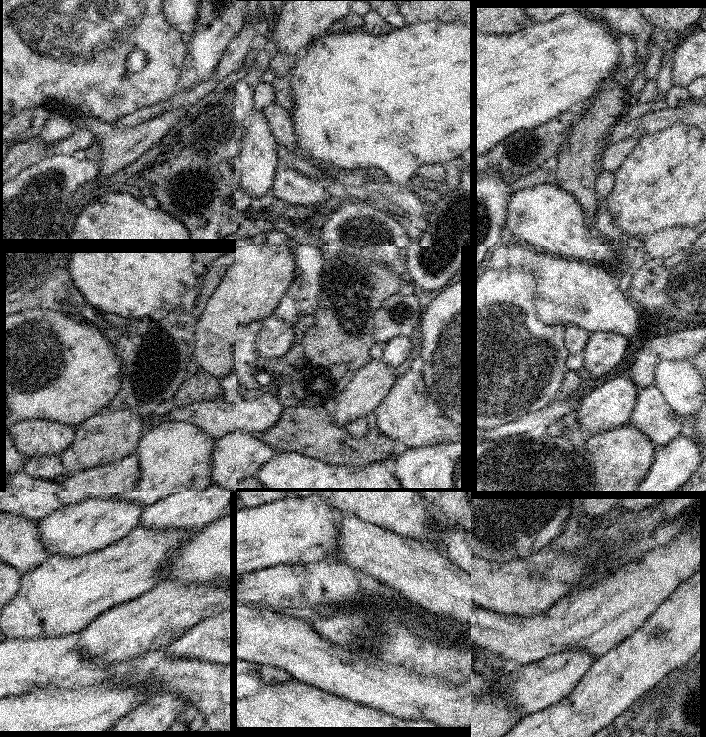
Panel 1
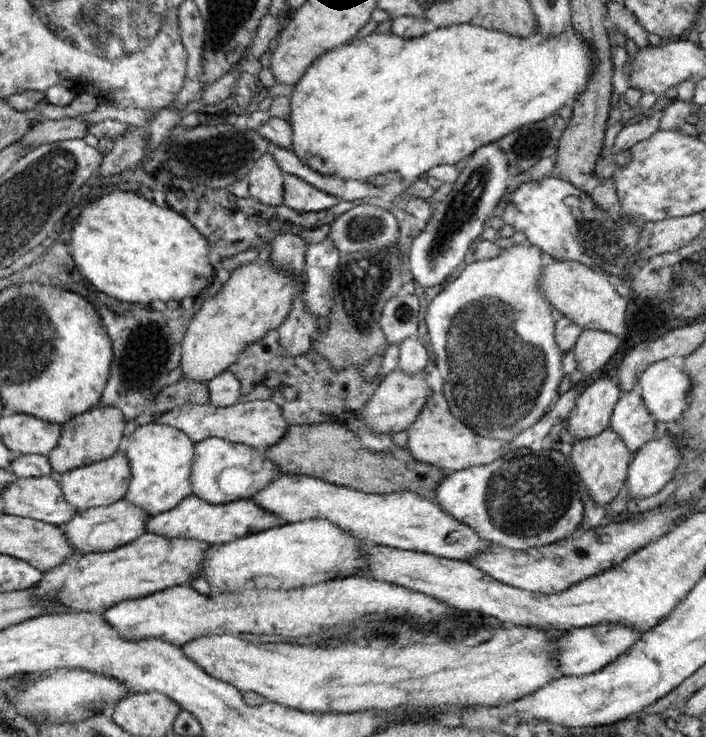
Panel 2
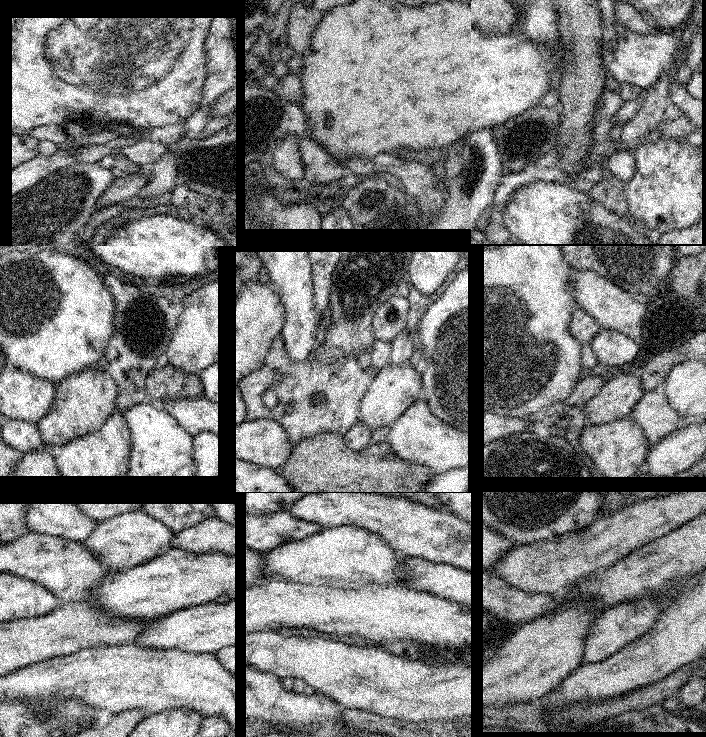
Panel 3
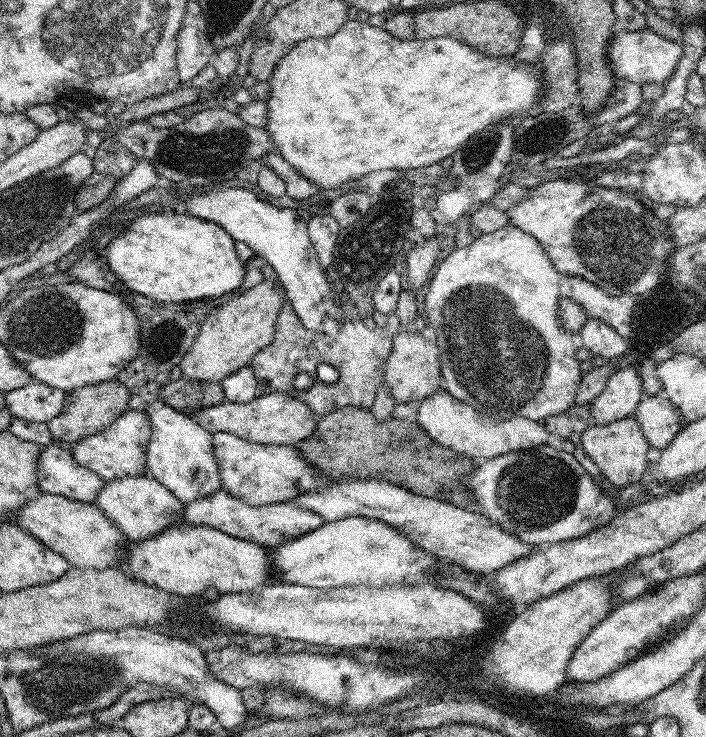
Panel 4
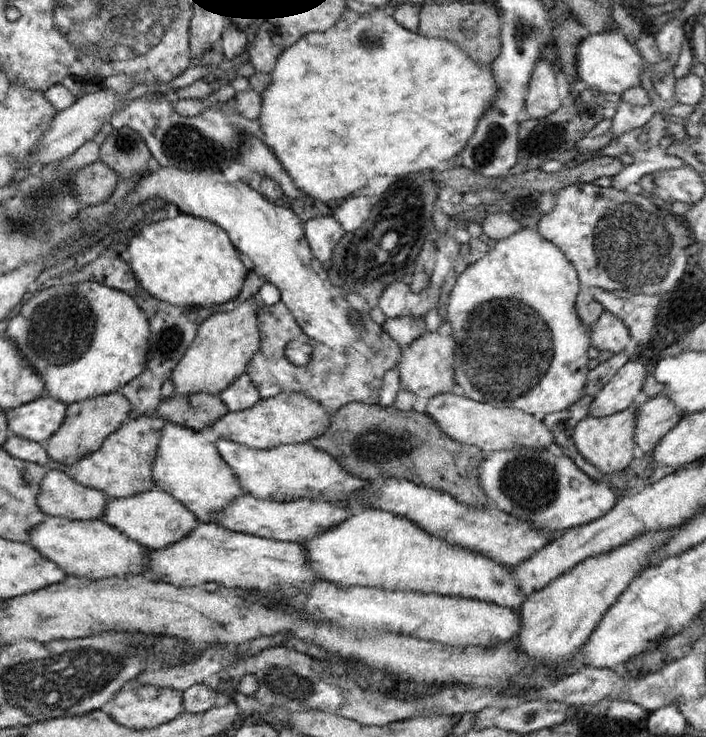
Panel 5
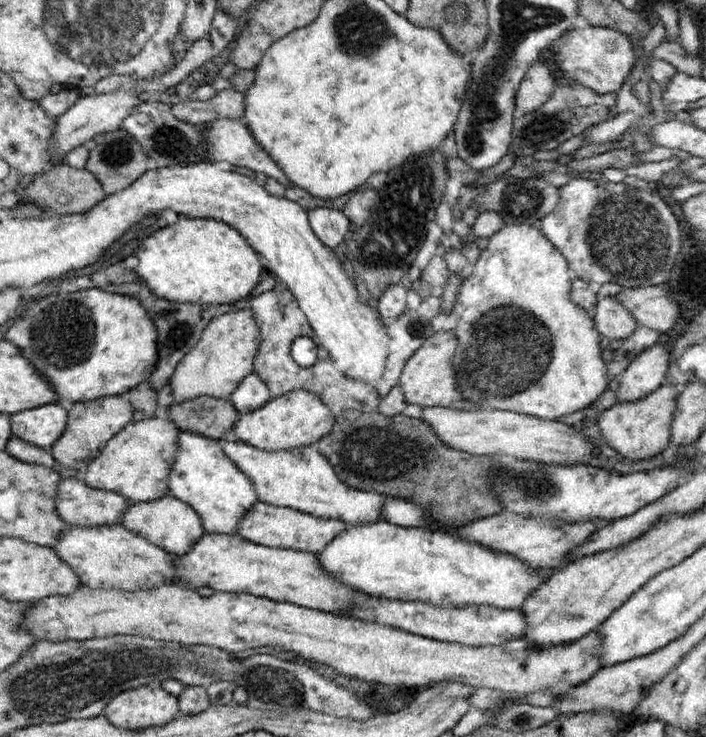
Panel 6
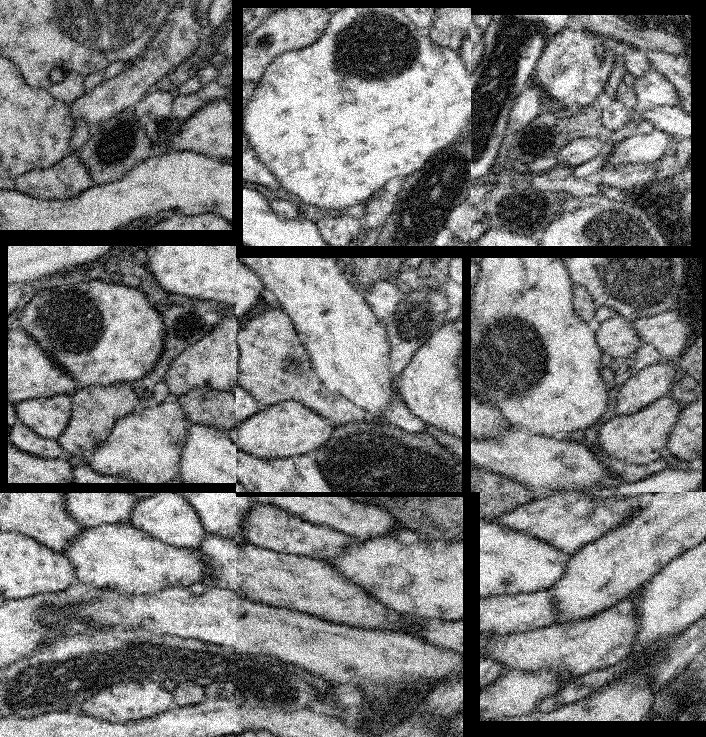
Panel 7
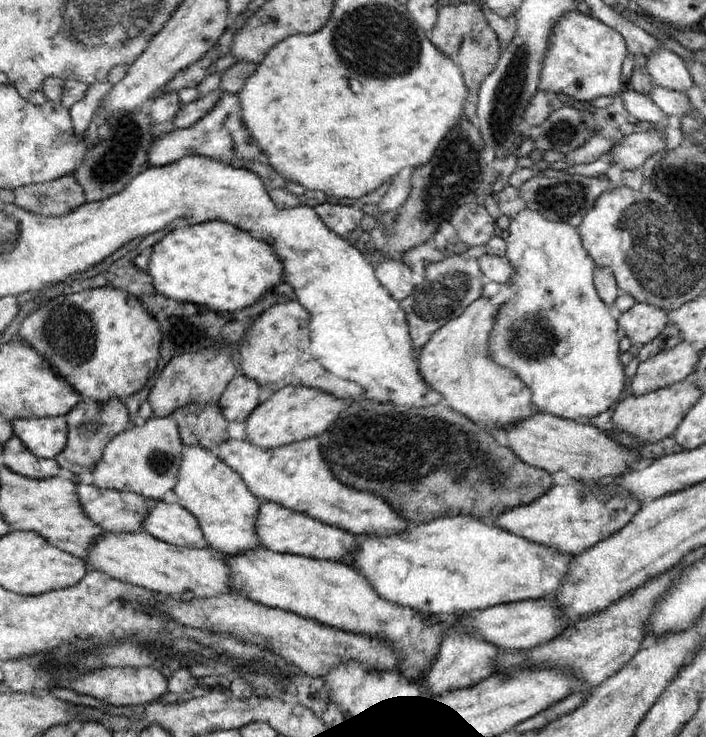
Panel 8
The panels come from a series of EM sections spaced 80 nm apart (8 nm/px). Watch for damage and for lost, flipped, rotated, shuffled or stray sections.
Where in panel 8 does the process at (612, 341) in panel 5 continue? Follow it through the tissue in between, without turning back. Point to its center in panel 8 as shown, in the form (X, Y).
(643, 323)

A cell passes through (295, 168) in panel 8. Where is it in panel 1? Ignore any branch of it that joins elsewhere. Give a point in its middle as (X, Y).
(362, 97)

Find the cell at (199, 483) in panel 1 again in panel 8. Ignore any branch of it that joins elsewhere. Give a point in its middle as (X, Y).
(206, 487)

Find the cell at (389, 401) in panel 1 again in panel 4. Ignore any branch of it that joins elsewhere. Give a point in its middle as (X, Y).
(453, 424)

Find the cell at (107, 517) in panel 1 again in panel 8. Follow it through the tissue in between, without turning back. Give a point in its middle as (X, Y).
(172, 524)

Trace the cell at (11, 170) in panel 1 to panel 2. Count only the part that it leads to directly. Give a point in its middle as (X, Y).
(52, 130)

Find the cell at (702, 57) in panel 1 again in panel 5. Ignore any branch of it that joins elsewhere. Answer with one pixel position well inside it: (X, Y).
(608, 64)

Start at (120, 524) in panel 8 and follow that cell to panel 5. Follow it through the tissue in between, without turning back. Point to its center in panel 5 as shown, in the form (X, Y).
(61, 498)

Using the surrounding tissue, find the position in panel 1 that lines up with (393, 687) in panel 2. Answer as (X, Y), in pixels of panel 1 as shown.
(414, 706)

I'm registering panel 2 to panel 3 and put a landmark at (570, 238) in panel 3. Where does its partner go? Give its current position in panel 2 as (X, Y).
(573, 226)

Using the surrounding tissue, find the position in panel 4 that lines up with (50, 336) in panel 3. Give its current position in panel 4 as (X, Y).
(64, 359)

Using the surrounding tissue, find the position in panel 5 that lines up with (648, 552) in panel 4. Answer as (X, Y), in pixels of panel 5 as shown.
(635, 543)

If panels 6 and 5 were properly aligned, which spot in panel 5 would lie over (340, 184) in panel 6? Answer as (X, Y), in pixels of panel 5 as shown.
(341, 190)

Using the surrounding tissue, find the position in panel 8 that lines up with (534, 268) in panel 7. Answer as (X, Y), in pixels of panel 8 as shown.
(556, 259)

